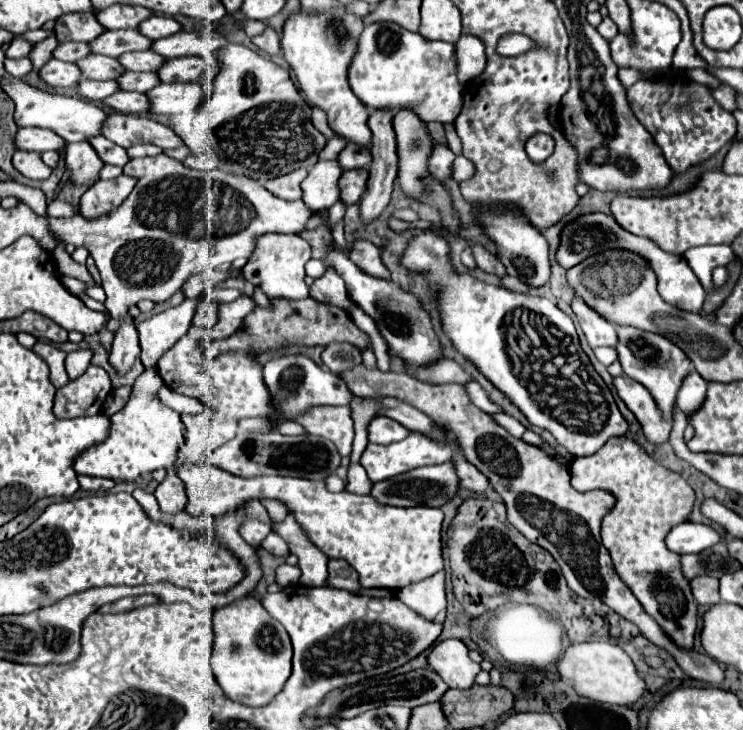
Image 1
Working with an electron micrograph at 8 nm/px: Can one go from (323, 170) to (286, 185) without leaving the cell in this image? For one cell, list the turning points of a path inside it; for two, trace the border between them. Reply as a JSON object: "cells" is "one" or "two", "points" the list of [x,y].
{"cells":"two","points":[[302,199],[303,191],[301,188],[301,184],[303,183],[303,180],[308,176],[308,169]]}

